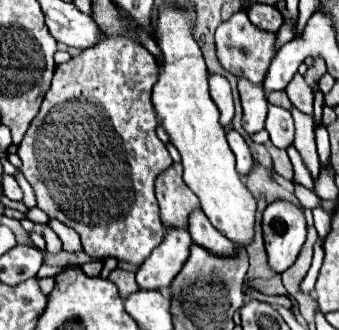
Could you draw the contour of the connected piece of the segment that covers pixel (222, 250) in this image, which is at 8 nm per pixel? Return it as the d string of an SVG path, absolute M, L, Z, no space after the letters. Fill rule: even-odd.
M201 208L191 212L187 230L189 230L195 244L199 244L215 254L229 256L235 252L235 244L231 244L231 240L227 240L227 236L221 236L221 232L207 220L207 216L203 216Z

